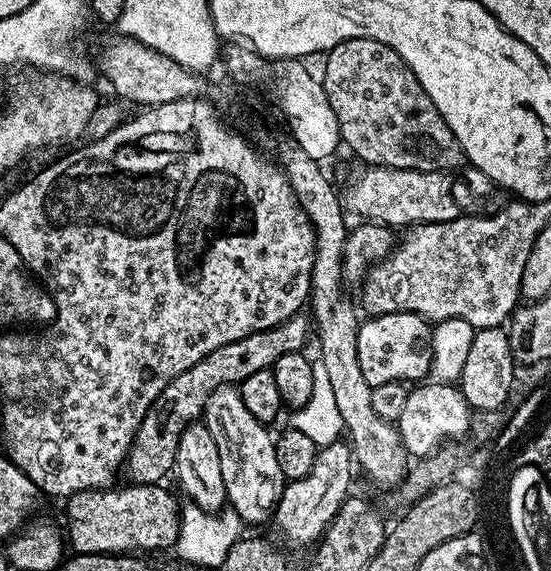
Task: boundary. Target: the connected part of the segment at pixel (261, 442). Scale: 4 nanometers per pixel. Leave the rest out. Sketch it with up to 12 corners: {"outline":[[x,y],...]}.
{"outline":[[235,387],[213,393],[205,424],[230,512],[270,522],[285,484],[270,428]]}

